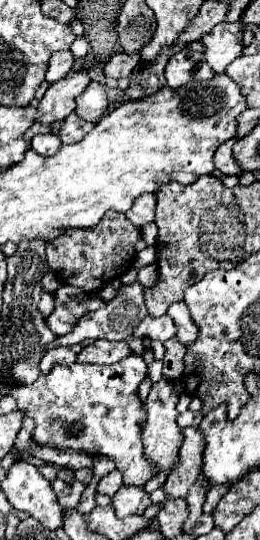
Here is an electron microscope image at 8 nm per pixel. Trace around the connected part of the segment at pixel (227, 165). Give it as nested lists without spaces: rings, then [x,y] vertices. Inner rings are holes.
[[[234,138],[224,142],[218,147],[213,157],[215,168],[227,176],[238,176],[242,172],[240,166],[236,164],[232,156],[234,142],[236,142]]]

